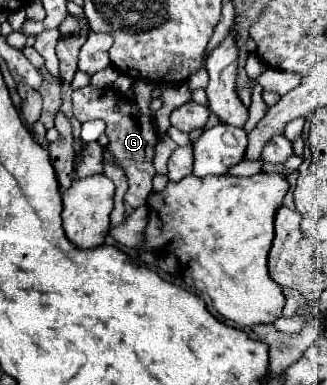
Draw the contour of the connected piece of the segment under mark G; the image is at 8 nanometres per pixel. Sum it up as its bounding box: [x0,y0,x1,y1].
[73,86,159,208]

